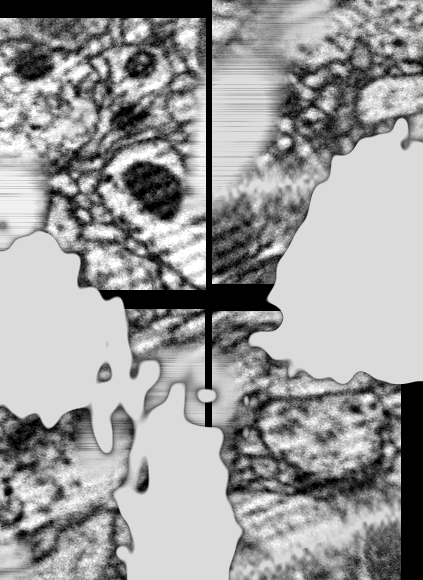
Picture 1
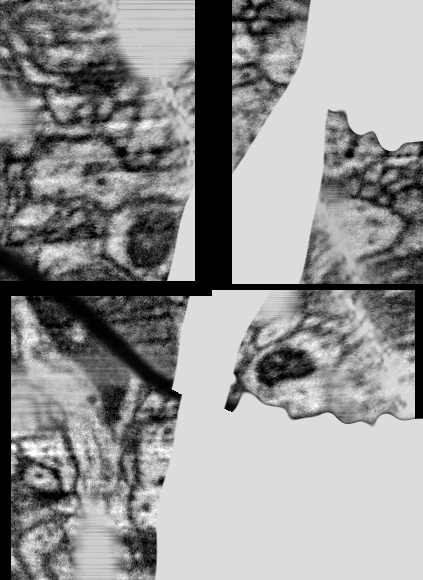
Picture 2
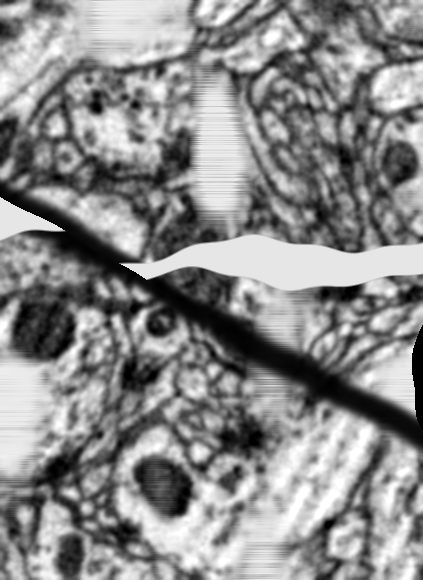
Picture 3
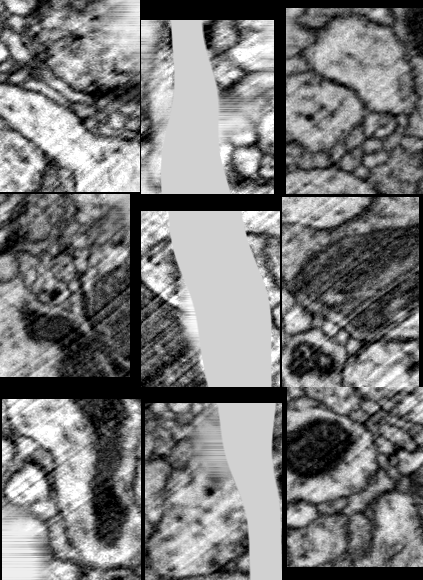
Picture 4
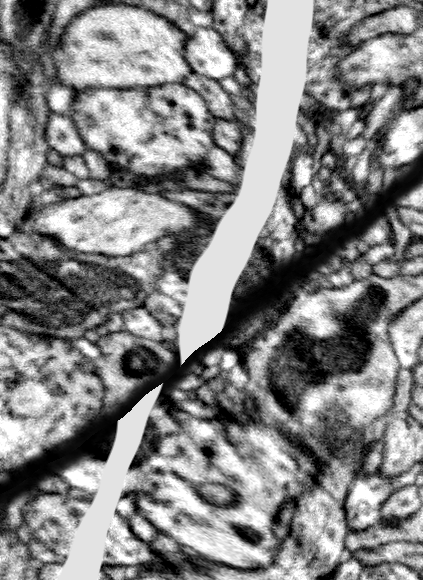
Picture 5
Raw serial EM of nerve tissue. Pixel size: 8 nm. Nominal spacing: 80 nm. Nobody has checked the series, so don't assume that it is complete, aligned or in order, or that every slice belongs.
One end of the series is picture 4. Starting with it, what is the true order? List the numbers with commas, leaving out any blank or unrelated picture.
4, 2, 5, 1, 3

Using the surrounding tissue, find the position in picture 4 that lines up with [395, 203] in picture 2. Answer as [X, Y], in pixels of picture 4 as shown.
[381, 179]

